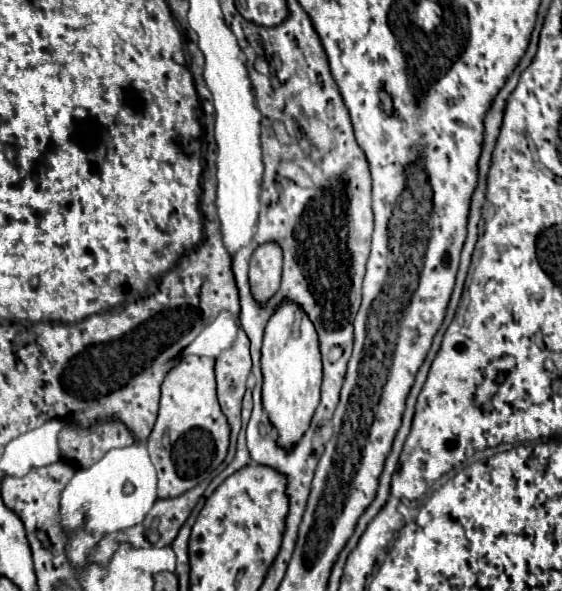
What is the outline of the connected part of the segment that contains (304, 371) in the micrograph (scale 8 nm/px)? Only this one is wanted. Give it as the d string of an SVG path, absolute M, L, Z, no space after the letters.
M283 300L265 326L261 368L263 368L263 408L269 412L271 424L279 432L279 444L291 448L299 436L309 428L311 416L319 406L321 390L321 352L315 326L305 320L301 324L301 336L293 338L291 326L295 320L295 302Z

